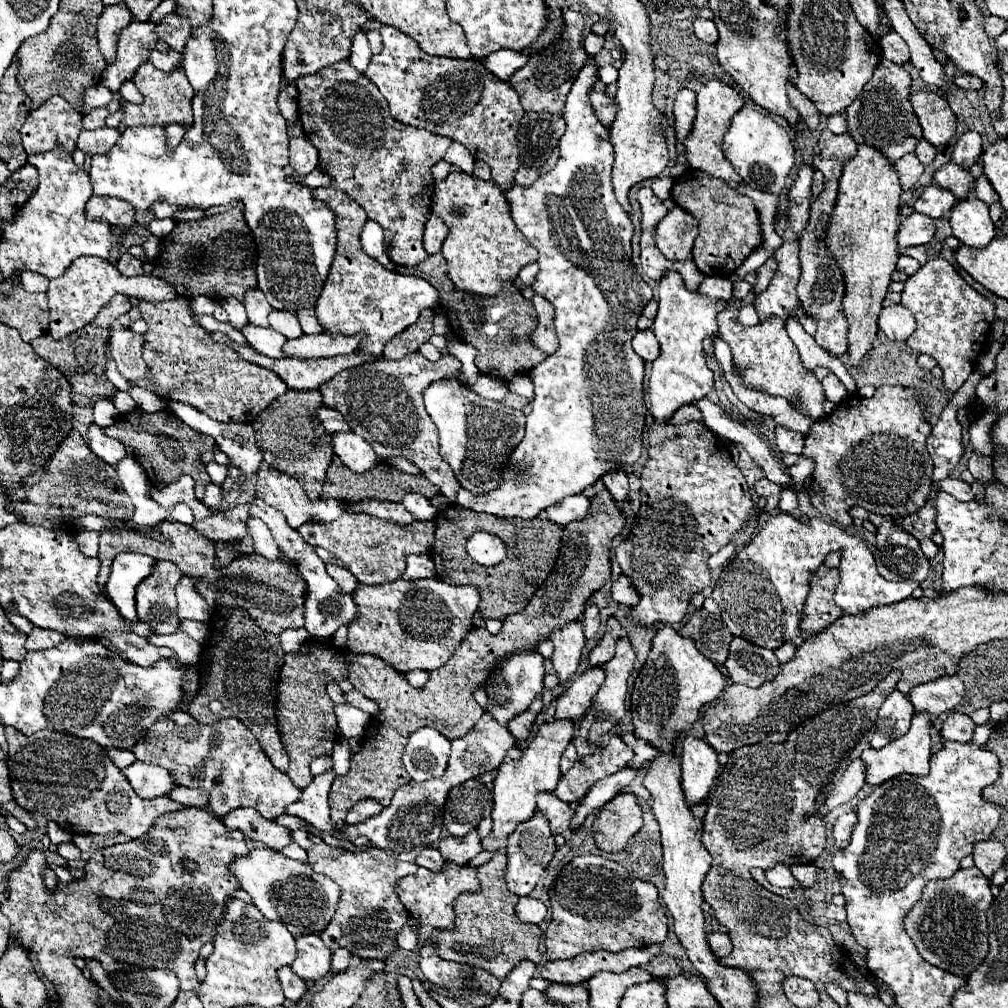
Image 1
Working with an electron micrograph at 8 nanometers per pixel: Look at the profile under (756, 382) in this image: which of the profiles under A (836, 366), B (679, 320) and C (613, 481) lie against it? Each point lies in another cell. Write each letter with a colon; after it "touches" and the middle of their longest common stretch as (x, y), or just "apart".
A: touches (796, 348)
B: touches (719, 311)
C: apart

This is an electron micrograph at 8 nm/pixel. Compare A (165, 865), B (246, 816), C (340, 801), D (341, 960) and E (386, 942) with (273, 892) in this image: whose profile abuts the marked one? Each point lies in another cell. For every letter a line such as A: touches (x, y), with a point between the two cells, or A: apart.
A: touches (230, 872)
B: touches (273, 847)
C: apart
D: apart
E: touches (339, 893)

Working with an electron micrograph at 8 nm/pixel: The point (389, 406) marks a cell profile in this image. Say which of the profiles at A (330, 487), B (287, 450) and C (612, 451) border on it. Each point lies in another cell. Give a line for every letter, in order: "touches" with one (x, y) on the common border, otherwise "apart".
A: touches (430, 482)
B: touches (320, 395)
C: touches (456, 494)

